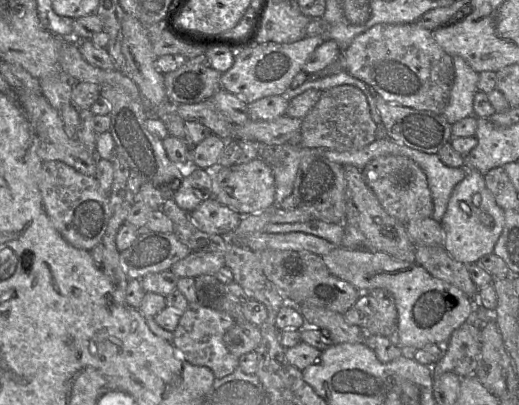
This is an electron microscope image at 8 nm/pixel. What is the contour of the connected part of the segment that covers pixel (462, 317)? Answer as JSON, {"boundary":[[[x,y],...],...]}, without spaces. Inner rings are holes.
{"boundary":[[[337,246],[322,256],[330,273],[347,281],[361,293],[376,288],[391,292],[398,312],[396,343],[408,354],[435,343],[445,345],[452,333],[472,319],[476,302],[461,290],[430,275],[422,266],[397,260],[390,255],[367,249]]]}

